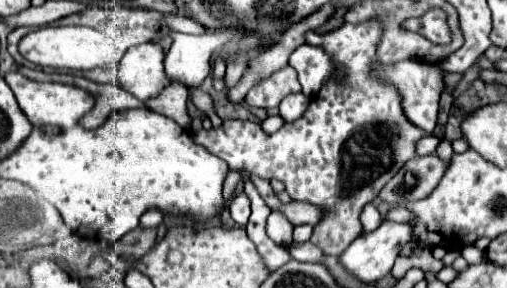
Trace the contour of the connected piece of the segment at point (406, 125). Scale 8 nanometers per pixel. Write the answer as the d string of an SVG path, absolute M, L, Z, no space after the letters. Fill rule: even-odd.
M381 17L357 25L343 23L329 33L307 31L307 43L319 43L339 59L339 67L345 67L343 75L349 79L345 85L323 83L323 91L311 97L307 111L275 133L265 133L255 121L227 119L221 127L201 129L195 137L195 143L221 157L229 169L249 171L265 181L279 179L291 199L327 207L325 219L315 225L311 235L311 243L319 245L325 255L341 255L363 233L359 223L363 205L375 201L399 167L417 157L415 145L425 137L403 115L395 87L371 79L371 63L381 63L377 57L381 37ZM399 129L405 129L405 139L393 139Z

